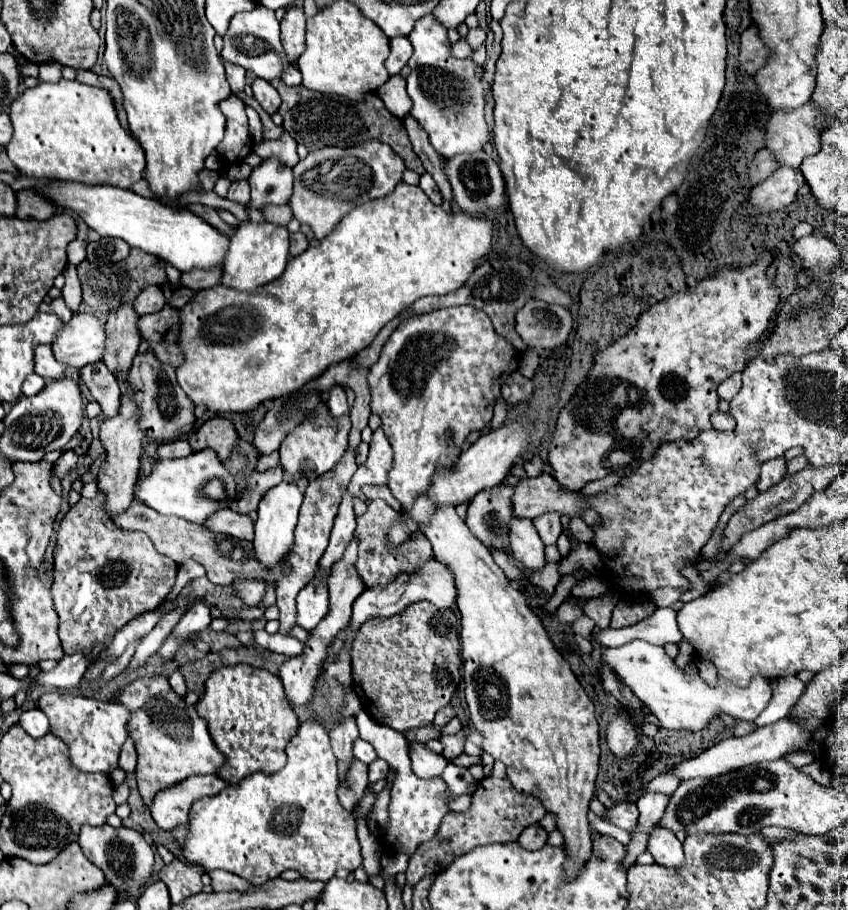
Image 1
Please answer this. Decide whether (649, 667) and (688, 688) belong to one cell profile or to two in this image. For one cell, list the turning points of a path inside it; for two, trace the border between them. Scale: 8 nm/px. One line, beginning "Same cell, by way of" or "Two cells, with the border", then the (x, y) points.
Same cell, by way of (667, 683)

